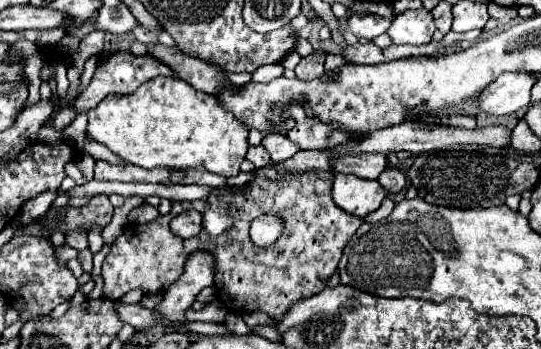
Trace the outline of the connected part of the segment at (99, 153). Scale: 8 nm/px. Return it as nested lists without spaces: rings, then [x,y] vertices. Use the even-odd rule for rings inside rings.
[[[89,137],[85,139],[85,153],[89,153],[93,159],[105,159],[109,163],[119,163],[119,165],[125,163],[121,157],[117,157],[115,153],[111,153],[105,145],[101,145],[101,143],[97,143],[97,141],[89,139]]]

